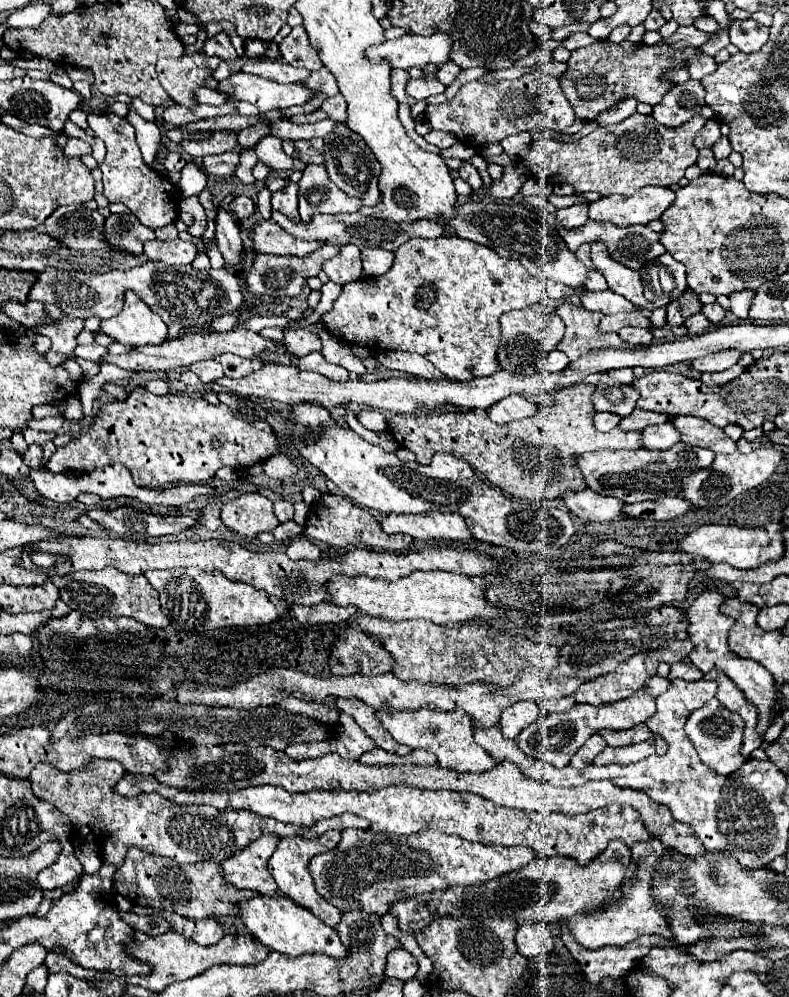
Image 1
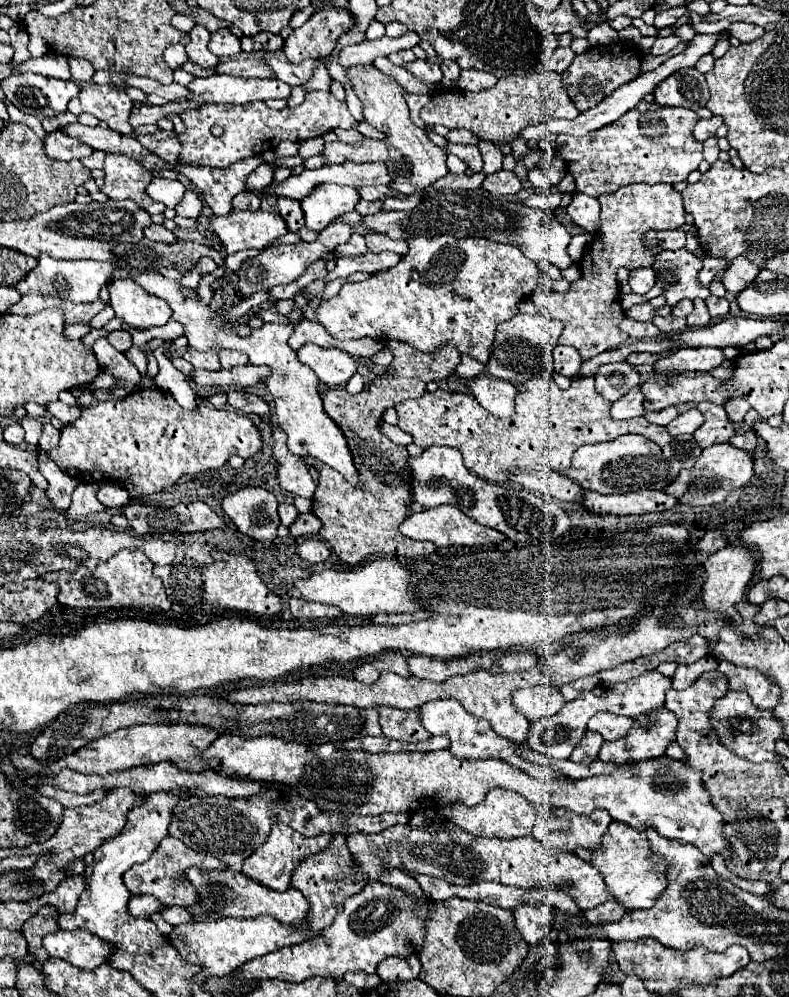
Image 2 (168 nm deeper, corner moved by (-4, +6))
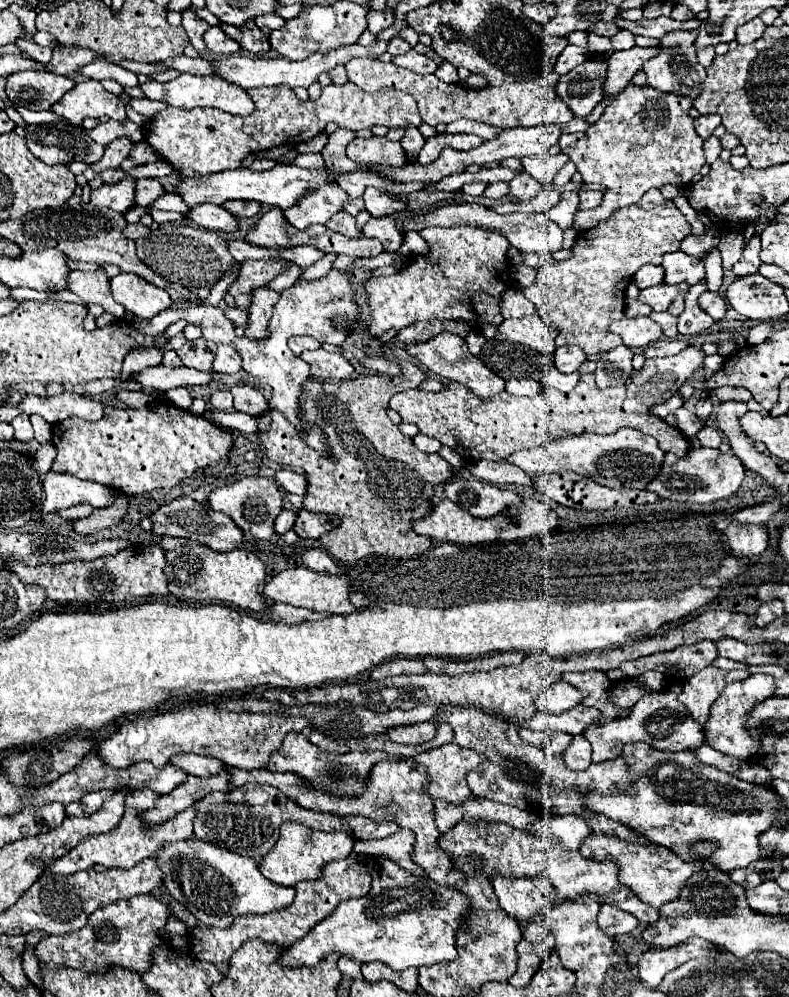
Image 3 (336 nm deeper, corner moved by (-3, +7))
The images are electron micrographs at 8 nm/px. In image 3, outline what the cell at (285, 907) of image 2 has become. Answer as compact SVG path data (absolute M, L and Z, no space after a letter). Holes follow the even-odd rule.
M186 838L178 842L166 842L156 852L154 858L164 872L164 886L172 898L184 904L190 914L194 914L206 926L226 928L242 914L268 914L290 906L294 888L286 888L270 882L258 870L252 858L240 856L226 848L214 846L210 842Z

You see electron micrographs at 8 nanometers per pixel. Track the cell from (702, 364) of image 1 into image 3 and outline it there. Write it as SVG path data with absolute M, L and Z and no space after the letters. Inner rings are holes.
M688 346L676 356L670 358L652 358L646 360L640 372L634 372L630 376L630 382L626 384L626 400L624 400L624 412L634 412L634 414L644 414L650 410L650 406L656 406L668 398L672 398L690 376L692 372L702 364L704 354L698 346Z

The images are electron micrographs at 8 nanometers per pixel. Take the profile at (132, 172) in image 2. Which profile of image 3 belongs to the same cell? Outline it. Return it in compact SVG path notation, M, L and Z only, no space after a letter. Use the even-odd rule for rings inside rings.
M124 178L118 184L104 184L96 190L92 190L90 204L98 208L110 208L118 212L126 212L134 206L134 178Z

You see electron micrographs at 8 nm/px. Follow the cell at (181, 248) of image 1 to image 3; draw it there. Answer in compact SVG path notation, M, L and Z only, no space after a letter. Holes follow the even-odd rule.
M128 224L126 230L122 230L122 234L126 234L126 238L132 238L132 240L144 238L144 236L148 236L148 232L150 232L150 228L142 226L142 224Z

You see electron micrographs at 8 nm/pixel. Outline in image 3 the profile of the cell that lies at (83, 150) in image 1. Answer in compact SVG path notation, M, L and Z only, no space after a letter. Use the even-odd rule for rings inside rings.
M28 124L26 144L30 152L48 166L78 162L98 162L104 156L104 146L96 144L84 130L72 124Z

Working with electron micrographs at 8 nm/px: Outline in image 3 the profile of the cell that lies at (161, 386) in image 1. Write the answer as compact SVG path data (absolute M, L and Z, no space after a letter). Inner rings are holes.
M206 410L206 412L204 412L204 416L208 418L208 414L214 414L220 422L224 422L224 426L232 426L232 428L236 428L236 430L244 432L244 434L254 434L254 432L256 432L256 422L254 422L256 418L246 416L246 414L242 414L242 412L236 412L236 410L232 410L232 412Z

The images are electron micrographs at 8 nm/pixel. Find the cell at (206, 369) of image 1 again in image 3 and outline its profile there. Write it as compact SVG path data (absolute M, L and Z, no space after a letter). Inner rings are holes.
M204 338L192 340L188 344L184 344L178 354L184 366L200 370L200 372L212 372L212 362L214 362L214 350L216 344Z

